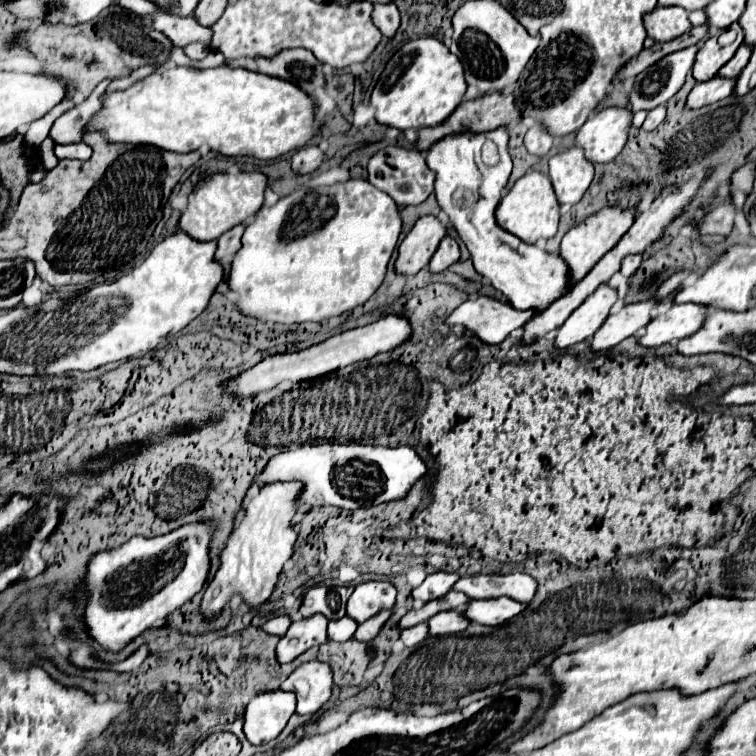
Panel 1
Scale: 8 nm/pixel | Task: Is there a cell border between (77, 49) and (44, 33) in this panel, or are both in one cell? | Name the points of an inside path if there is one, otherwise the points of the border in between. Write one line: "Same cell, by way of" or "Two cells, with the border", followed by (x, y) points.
Same cell, by way of (59, 44)

